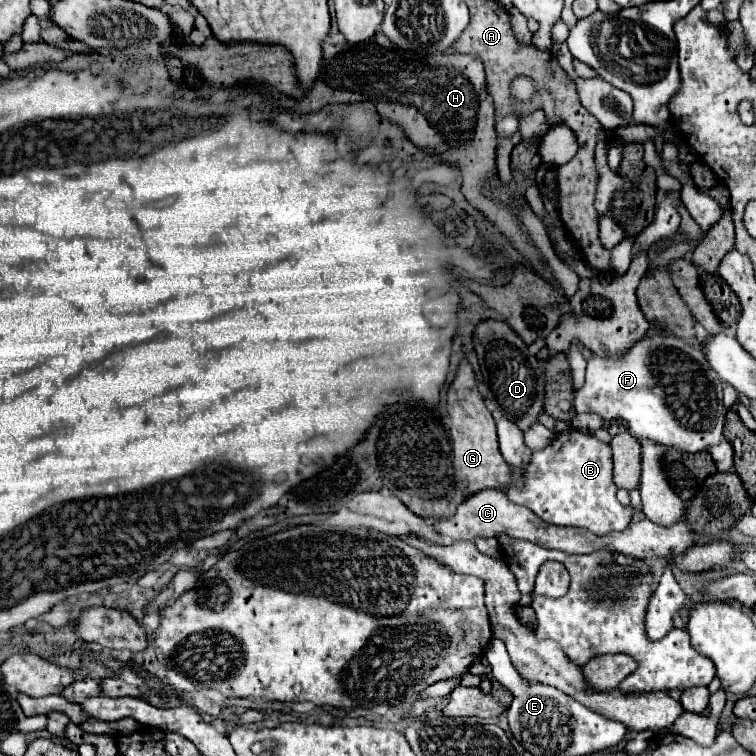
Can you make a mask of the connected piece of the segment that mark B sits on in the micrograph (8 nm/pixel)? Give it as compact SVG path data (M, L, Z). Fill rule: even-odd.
M568 429L560 433L548 447L534 451L524 467L524 485L510 487L506 497L528 507L546 523L588 527L596 535L624 531L632 523L634 507L622 505L616 499L612 479L612 453L608 443L600 443L592 433Z

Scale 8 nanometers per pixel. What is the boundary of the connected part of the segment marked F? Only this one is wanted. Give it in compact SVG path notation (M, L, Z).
M654 329L646 333L640 341L636 341L630 349L626 349L622 355L600 357L592 353L590 365L586 369L584 387L574 397L574 411L596 413L604 419L604 423L612 419L622 419L626 421L628 431L638 441L650 439L668 447L682 449L686 453L704 451L724 439L722 427L726 409L722 405L722 381L718 379L716 371L712 371L700 349L694 349L684 339L672 333L664 335L656 333Z

